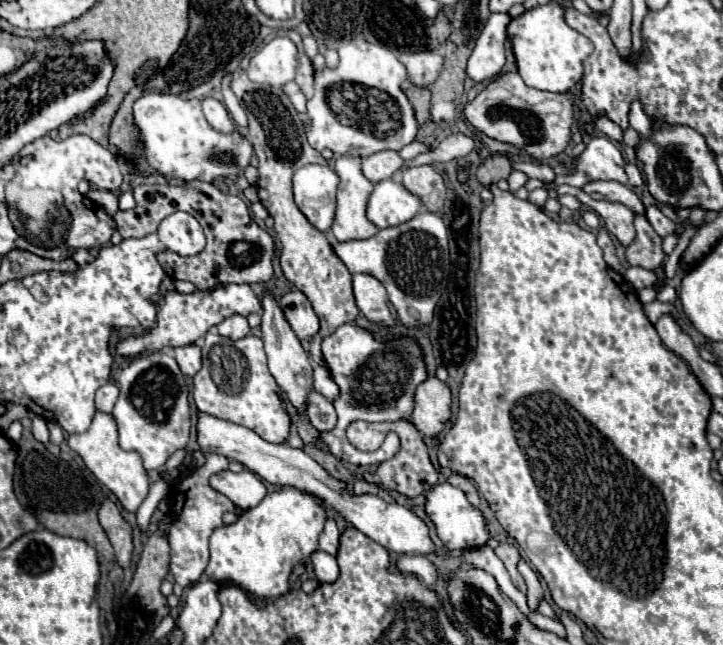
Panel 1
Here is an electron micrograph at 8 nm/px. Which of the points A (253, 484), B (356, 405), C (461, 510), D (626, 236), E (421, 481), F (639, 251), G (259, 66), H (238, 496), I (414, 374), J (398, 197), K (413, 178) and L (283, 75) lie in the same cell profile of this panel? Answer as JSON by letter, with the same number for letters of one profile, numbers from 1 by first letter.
{"A":1,"B":2,"C":3,"D":4,"E":5,"F":6,"G":7,"H":1,"I":2,"J":8,"K":9,"L":7}

